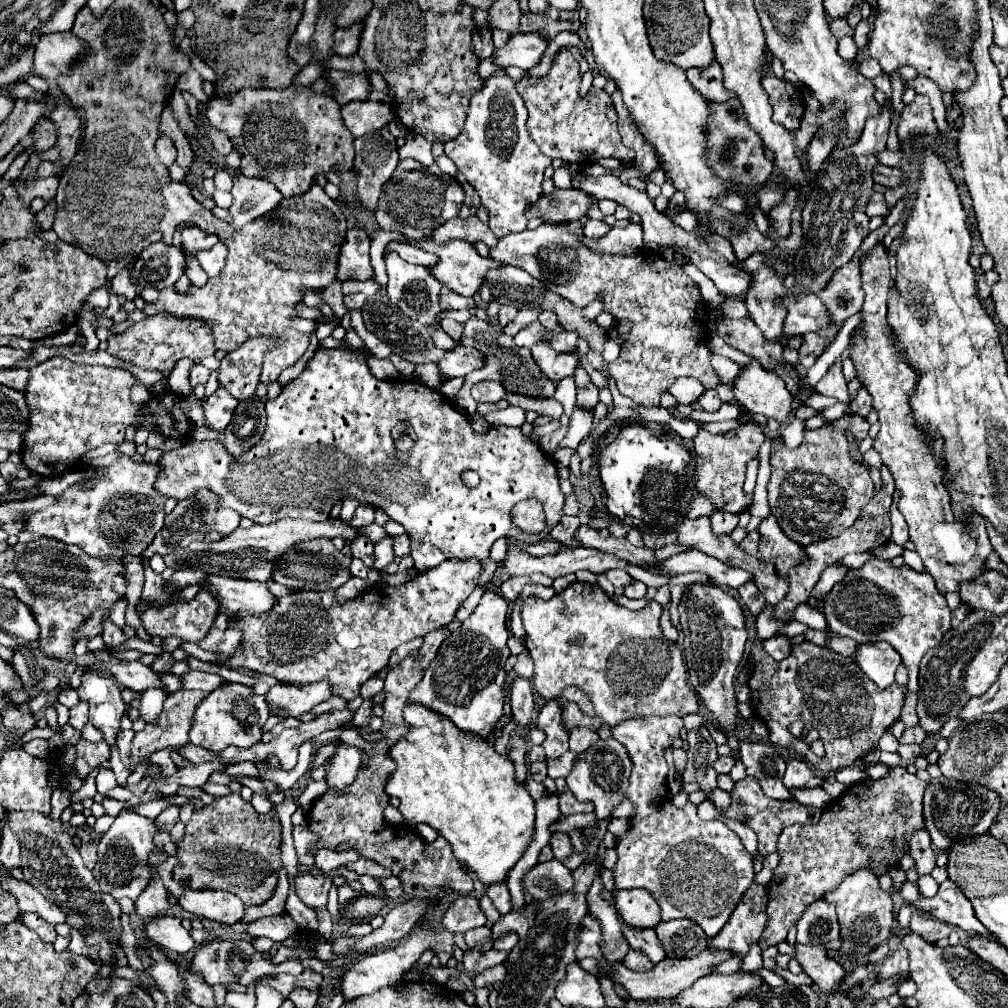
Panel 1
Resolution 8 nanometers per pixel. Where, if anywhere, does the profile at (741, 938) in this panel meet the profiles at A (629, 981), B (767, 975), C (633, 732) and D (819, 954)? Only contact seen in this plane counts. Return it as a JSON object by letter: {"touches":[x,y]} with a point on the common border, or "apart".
{"A":{"touches":[721,948]},"B":"apart","C":{"touches":[732,911]},"D":"apart"}

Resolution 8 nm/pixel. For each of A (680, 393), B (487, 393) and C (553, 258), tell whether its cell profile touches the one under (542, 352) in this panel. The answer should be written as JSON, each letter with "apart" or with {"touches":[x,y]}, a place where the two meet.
{"A":"apart","B":"apart","C":"apart"}

